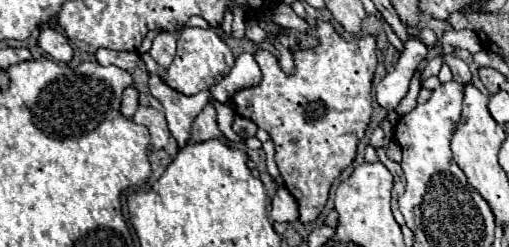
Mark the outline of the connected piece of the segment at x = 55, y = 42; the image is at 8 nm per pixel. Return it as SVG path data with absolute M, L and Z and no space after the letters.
M43 26L43 28L41 28L39 46L41 46L55 62L69 64L71 58L73 58L73 48L71 48L69 40L67 40L61 32L57 32L57 30L49 28L49 26Z

